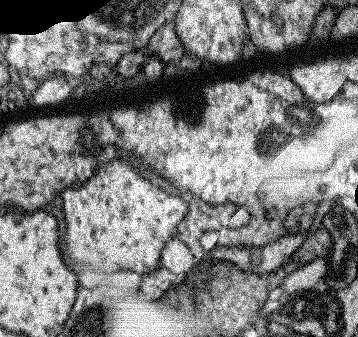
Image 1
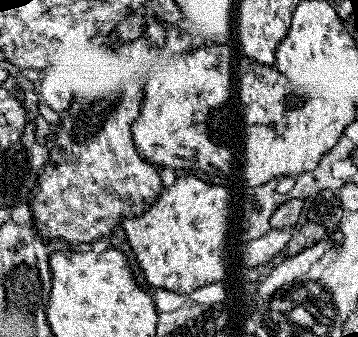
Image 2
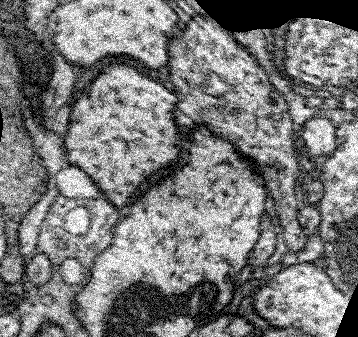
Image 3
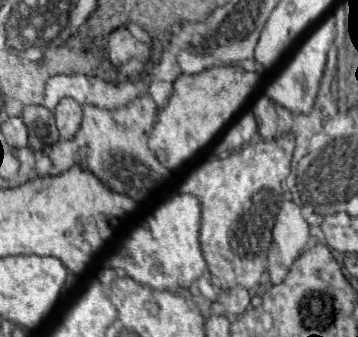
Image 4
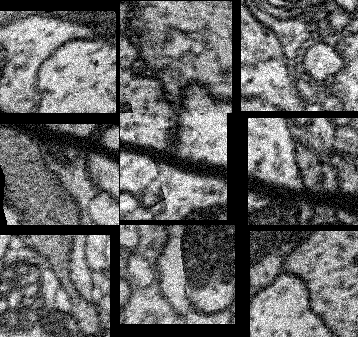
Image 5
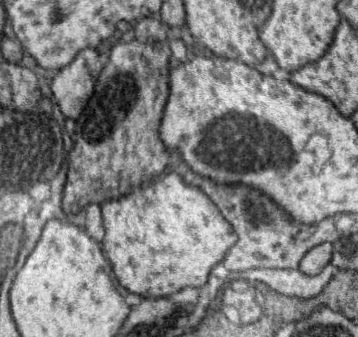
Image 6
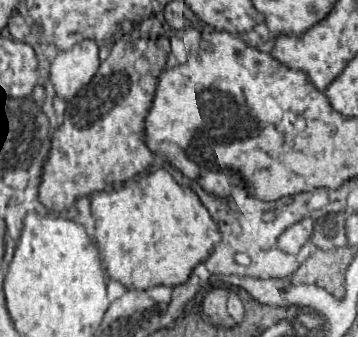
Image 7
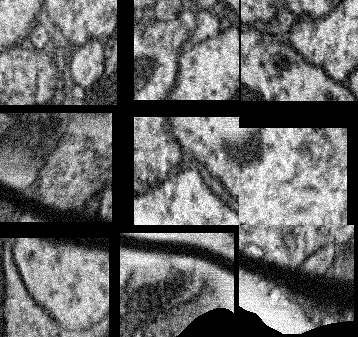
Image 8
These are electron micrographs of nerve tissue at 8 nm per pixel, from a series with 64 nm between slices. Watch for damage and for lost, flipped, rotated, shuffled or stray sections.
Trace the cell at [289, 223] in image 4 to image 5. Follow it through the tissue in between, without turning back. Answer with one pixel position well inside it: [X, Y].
[321, 62]

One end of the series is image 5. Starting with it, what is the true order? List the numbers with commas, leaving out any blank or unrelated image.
5, 3, 1, 2, 8, 7, 6, 4

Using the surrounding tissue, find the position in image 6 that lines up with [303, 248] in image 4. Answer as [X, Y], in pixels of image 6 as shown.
[61, 71]

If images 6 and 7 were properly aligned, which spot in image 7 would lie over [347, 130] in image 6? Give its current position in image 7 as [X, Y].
[321, 103]

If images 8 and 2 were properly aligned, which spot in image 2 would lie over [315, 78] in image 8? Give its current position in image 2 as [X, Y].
[250, 68]

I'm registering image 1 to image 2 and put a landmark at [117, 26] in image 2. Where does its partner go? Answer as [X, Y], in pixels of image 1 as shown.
[119, 61]

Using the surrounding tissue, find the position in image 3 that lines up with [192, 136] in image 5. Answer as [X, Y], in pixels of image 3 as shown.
[190, 160]

